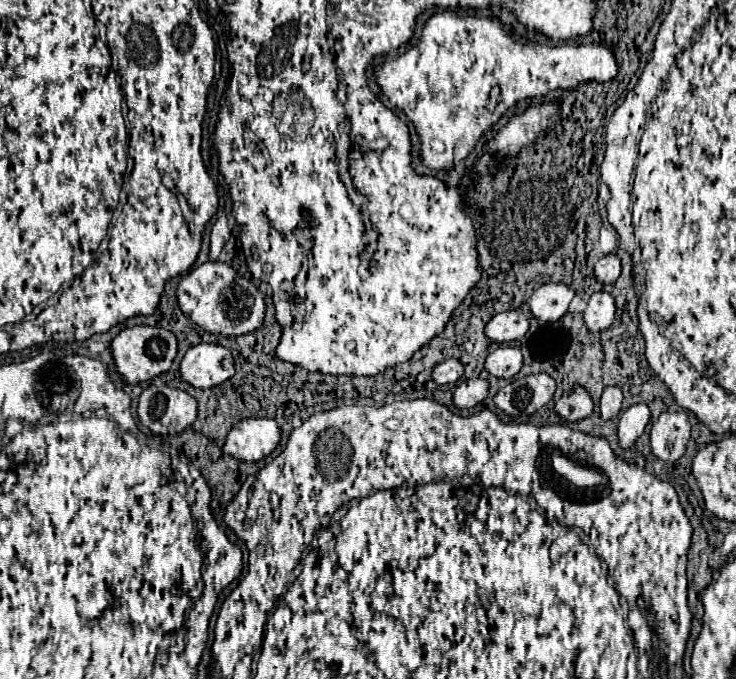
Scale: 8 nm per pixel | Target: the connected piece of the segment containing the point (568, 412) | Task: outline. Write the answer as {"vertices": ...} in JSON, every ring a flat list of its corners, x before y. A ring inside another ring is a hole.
{"vertices":[[577,386,573,390,563,392,559,402,555,404,557,414,567,422,577,422,581,418,591,416,593,412,593,400,589,396,589,390,583,386]]}

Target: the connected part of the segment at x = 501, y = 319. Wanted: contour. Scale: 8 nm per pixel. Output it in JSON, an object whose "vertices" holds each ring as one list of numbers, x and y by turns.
{"vertices":[[507,310,501,314,495,314,491,322,485,326,485,334,493,342,513,342,521,340,525,332,529,330,529,320,527,316,519,310]]}

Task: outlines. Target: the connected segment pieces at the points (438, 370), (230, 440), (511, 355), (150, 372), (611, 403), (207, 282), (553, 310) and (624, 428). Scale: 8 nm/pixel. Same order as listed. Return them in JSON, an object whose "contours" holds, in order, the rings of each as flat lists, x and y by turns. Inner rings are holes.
{"contours":[[[449,358,433,368,433,380,437,384,455,384,463,376,463,364,457,358]],[[247,418,227,434,223,452,245,462,267,458,281,440,281,428,273,418]],[[499,346,485,360,485,370,497,378,513,378,521,366,523,354,517,346]],[[133,326,121,330,115,340,111,342,111,352,117,364,119,374,125,378,127,384,137,384,143,380,151,380,161,372,167,372,171,362,177,356,177,338,171,330,155,328,155,326]],[[607,386,603,390,601,402,599,402,599,410,601,410,601,418,609,420,615,418,621,410,621,402,623,402,623,392,619,386]],[[207,262,203,266,195,266,177,288,179,308,189,316,191,322,201,326,207,332,223,334,223,336,243,336,251,334,263,326,265,318,265,298,259,288,243,278,235,268,221,262],[197,290,197,292,191,292]],[[543,284,529,298,529,310,543,322,557,322,567,314,569,302,575,298,575,290,567,284]],[[639,402,627,408,617,424,617,434,619,434,619,444,621,448,631,448,633,442,643,434,647,422,651,418,651,410,647,404]]]}

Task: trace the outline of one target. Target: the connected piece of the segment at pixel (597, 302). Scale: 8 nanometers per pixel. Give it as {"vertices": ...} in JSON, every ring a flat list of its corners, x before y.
{"vertices":[[605,290,595,292,589,298,589,304,587,304,583,316,585,316,585,324,589,330,593,330,593,332,607,330,615,320,615,298]]}

